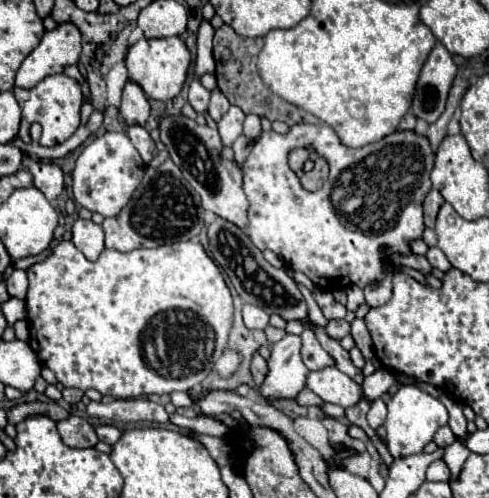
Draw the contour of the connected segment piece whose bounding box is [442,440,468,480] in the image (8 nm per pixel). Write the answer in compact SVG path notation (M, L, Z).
M456 440L452 446L446 448L442 460L448 464L448 468L452 472L452 480L458 480L460 478L460 472L462 472L462 466L464 466L466 458L468 458L466 456L466 446L462 442Z

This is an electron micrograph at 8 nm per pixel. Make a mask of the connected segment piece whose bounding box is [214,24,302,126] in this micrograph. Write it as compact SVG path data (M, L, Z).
M222 26L216 30L214 36L214 58L216 58L216 80L218 88L224 92L224 96L230 100L230 104L240 106L246 114L254 112L258 116L266 116L270 120L282 120L288 126L302 122L300 108L282 100L276 96L260 78L258 68L256 68L256 58L264 46L264 38L246 38L236 34L230 26Z

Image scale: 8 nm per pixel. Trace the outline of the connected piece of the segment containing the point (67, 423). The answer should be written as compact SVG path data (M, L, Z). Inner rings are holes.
M72 414L56 422L56 426L58 426L62 442L68 444L70 448L92 448L98 442L94 426L86 418Z

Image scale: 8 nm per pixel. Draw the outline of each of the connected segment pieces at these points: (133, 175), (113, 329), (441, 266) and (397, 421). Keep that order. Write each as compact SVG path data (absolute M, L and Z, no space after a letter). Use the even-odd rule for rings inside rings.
M106 132L98 138L94 138L88 146L84 146L82 154L76 160L76 168L72 174L72 190L74 200L88 208L90 212L98 212L104 218L116 216L126 204L136 186L140 184L140 178L144 174L144 160L130 142L130 138L124 132Z
M196 240L188 242L176 242L176 244L164 244L158 248L138 248L132 252L118 252L118 250L104 250L96 262L90 262L84 258L82 252L72 242L58 242L52 246L50 256L34 266L28 268L28 294L26 294L26 320L30 328L30 348L36 352L38 360L50 368L58 382L64 386L74 386L80 390L94 388L100 394L108 394L114 398L138 398L144 394L170 394L174 390L190 390L198 386L210 372L214 362L220 358L228 344L228 334L232 328L232 294L226 286L226 280L214 260L206 254L204 246Z
M436 246L428 250L426 258L430 260L430 264L432 264L434 268L438 268L438 270L442 270L442 272L448 272L448 270L452 268L452 264L450 264L450 262L448 262L448 258L444 256L444 252L442 252L440 248L436 248Z
M400 386L400 390L388 402L388 420L384 424L390 454L394 458L400 458L422 452L422 448L432 440L436 430L444 424L448 424L448 410L438 398L426 394L418 386Z

